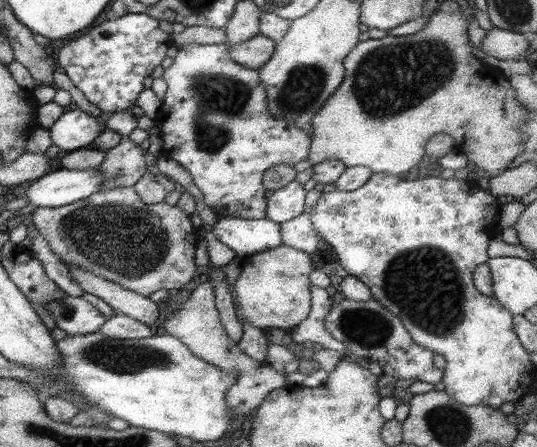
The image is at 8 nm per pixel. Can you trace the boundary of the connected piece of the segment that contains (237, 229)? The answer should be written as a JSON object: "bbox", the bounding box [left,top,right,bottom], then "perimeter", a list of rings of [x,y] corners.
{"bbox":[210,218,280,259],"perimeter":[[[216,218],[210,230],[215,238],[242,259],[280,245],[279,225],[266,218],[254,220]]]}

